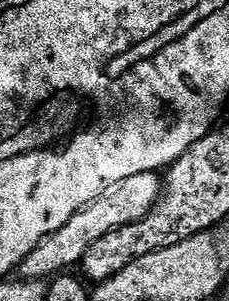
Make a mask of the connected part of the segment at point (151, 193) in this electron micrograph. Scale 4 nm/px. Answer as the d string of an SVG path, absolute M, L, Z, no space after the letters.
M155 171L150 173L134 173L134 177L126 177L118 181L118 185L110 185L102 197L94 197L90 205L86 205L62 229L47 235L32 252L23 259L18 268L21 280L51 280L57 273L67 272L72 266L83 264L86 253L94 241L102 241L106 233L121 231L126 225L134 225L134 221L142 221L151 213L152 206L160 199L162 179Z

